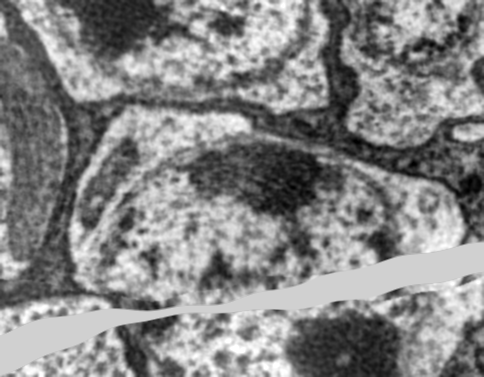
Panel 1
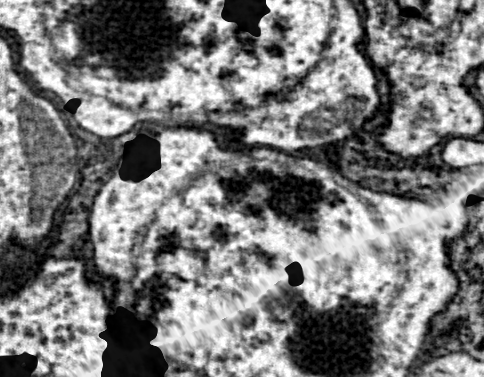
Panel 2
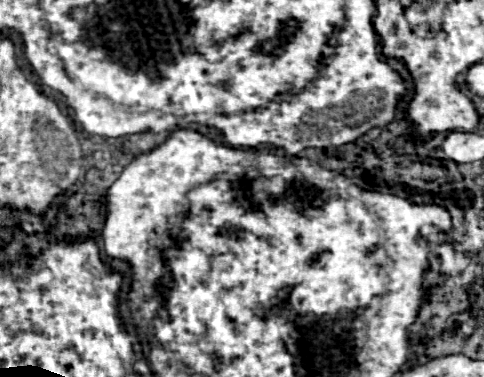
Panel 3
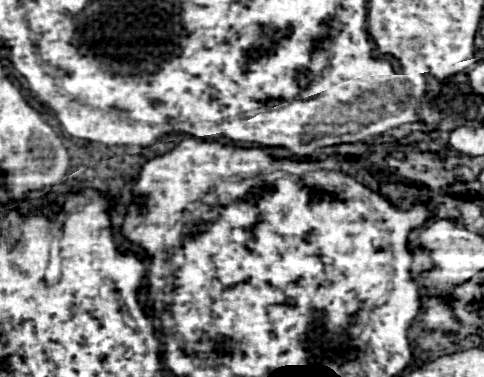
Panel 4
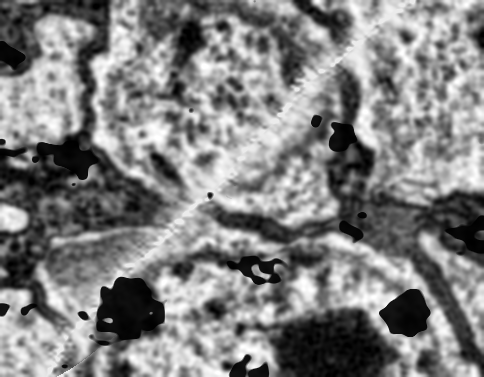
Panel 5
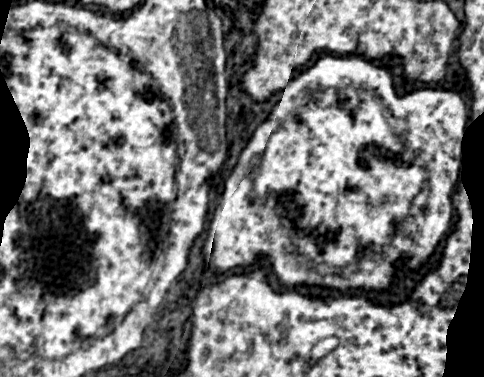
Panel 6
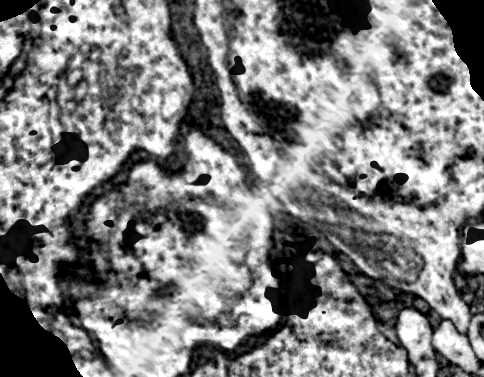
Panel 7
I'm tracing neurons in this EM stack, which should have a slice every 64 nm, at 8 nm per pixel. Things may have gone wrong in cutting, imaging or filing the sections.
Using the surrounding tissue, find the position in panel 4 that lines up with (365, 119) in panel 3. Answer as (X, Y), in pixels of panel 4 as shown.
(376, 115)

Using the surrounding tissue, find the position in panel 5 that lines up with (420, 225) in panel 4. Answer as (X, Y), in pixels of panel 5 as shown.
(68, 134)

